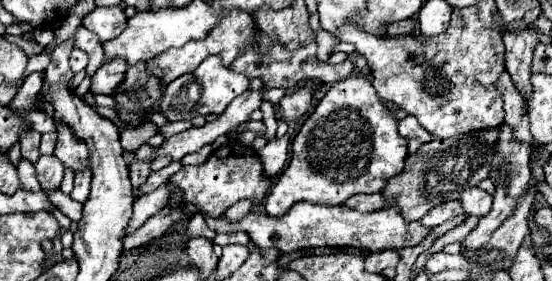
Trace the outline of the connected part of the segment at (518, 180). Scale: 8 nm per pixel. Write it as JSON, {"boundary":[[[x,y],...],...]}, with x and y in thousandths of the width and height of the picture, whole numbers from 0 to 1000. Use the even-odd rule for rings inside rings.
{"boundary":[[[913,438],[913,445],[906,452],[906,473],[902,473],[899,559],[895,559],[895,573],[891,573],[891,601],[888,601],[888,623],[884,623],[884,637],[891,637],[895,658],[899,658],[891,744],[888,744],[884,765],[877,765],[877,772],[870,779],[866,808],[855,815],[851,836],[837,858],[837,886],[870,886],[873,872],[880,872],[884,851],[891,843],[891,829],[909,801],[909,786],[928,765],[928,751],[931,751],[931,737],[935,737],[935,715],[946,701],[946,687],[953,680],[957,644],[960,644],[957,573],[960,573],[960,530],[957,530],[957,516],[949,516],[946,502],[935,502],[935,488],[931,488],[931,473],[928,473],[928,452]]]}

